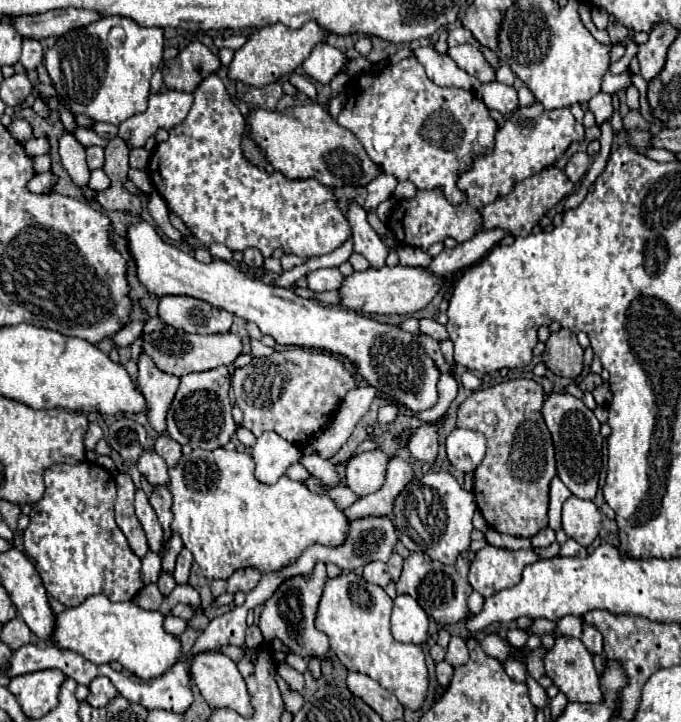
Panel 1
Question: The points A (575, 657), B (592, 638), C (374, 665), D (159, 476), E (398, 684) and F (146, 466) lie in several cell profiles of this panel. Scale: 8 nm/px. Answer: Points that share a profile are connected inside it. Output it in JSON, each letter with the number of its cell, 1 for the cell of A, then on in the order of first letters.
{"A":1,"B":2,"C":3,"D":4,"E":3,"F":4}

